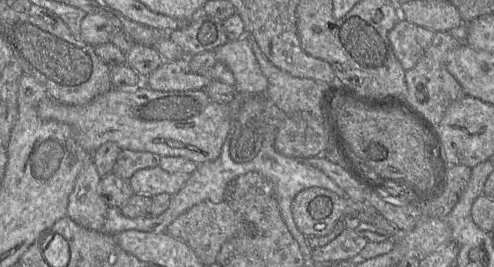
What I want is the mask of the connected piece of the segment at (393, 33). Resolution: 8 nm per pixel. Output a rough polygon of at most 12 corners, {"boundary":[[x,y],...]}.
{"boundary":[[400,19],[388,34],[405,71],[415,67],[435,32]]}

